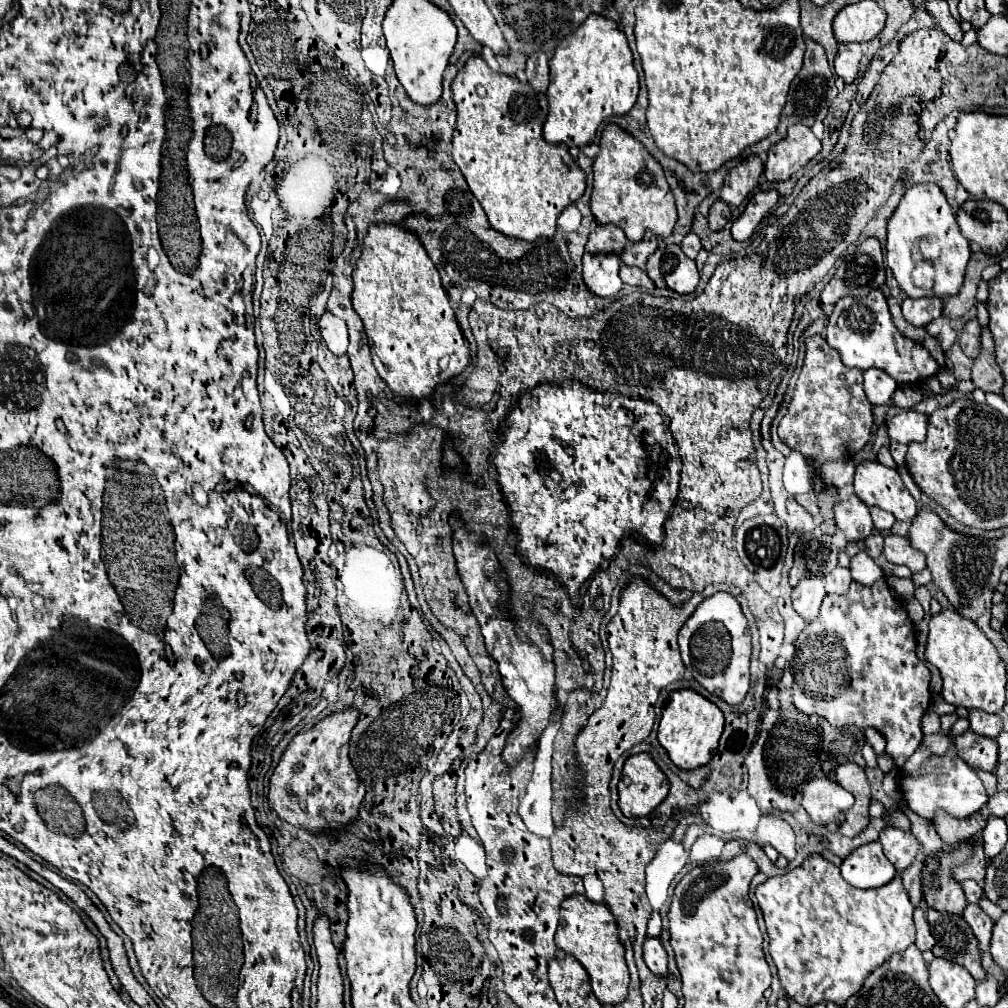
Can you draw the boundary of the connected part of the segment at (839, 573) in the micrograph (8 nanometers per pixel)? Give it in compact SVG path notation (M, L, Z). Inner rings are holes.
M840 566L836 570L832 570L830 574L826 574L824 580L826 580L826 592L828 594L846 594L850 588L850 582L852 582L850 570L840 568Z

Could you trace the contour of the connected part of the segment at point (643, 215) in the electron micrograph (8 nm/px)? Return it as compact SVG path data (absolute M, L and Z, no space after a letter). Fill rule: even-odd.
M608 124L600 138L600 152L594 160L594 190L590 208L600 224L620 226L628 240L638 242L646 230L668 238L676 224L676 206L672 190L664 178L660 162L630 132Z

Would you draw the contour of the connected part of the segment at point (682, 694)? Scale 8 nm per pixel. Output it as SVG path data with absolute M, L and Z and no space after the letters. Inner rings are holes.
M686 688L686 690L676 690L670 694L660 720L658 742L666 748L670 760L678 768L694 770L712 760L712 756L716 754L716 746L718 746L722 730L724 730L724 716L720 708L708 698L704 698L702 694L698 694L696 690Z

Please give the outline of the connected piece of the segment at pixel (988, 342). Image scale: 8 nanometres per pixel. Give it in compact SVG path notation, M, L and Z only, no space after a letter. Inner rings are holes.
M984 328L982 330L982 352L974 360L974 366L972 366L972 382L982 392L1000 394L1004 388L1004 378L1002 378L1000 366L994 358L996 358L994 338L992 338L992 332L988 328Z

